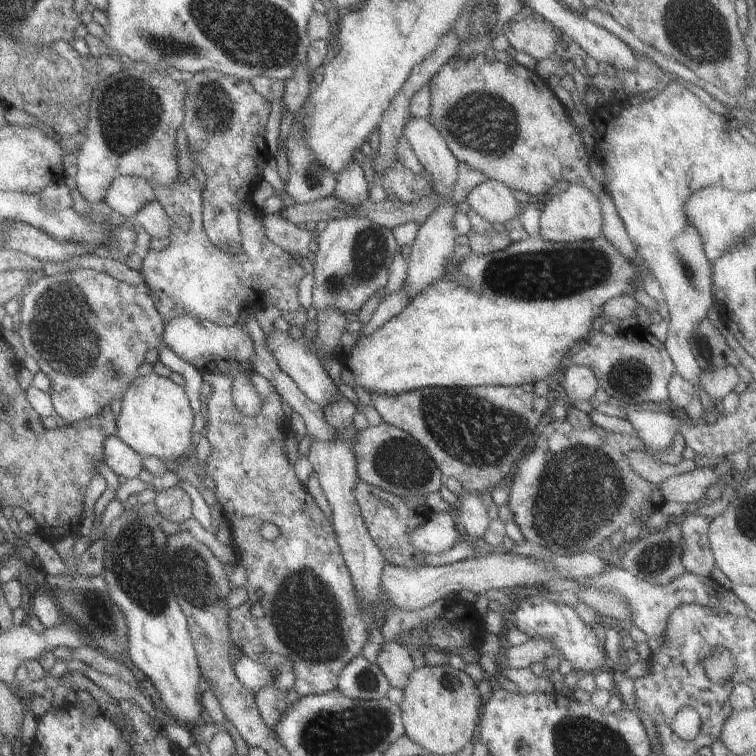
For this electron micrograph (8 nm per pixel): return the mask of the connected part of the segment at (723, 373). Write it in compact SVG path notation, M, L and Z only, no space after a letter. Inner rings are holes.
M732 365L720 368L720 370L716 370L716 368L704 370L702 368L698 387L702 386L700 392L706 392L713 403L718 403L727 394L734 391L740 381L740 376Z

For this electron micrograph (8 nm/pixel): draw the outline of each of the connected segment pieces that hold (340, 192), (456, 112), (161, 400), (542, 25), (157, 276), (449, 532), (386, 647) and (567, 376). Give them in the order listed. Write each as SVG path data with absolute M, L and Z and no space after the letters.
M352 161L335 177L336 186L332 196L340 198L340 202L346 202L350 206L360 206L368 198L368 180L362 166Z
M483 54L474 58L452 56L428 82L430 88L430 114L432 126L438 130L450 152L460 163L472 170L484 174L487 179L494 179L512 190L522 190L530 196L544 195L557 182L566 180L570 184L579 184L592 190L600 199L603 218L602 236L624 254L624 258L638 258L636 250L612 204L612 198L604 192L604 186L592 177L588 162L591 156L586 152L586 145L576 126L572 125L565 106L558 100L550 85L534 70L522 66L514 59L511 63L491 61Z
M152 372L134 378L124 392L115 435L140 456L156 456L160 463L174 466L185 458L192 447L194 416L184 387Z
M531 16L520 21L512 20L504 33L516 52L524 52L536 61L551 58L556 54L562 38L559 31L546 19L536 20Z
M193 175L178 176L170 185L156 184L154 180L149 183L155 198L170 217L188 216L191 221L188 230L172 231L170 244L163 250L150 248L143 253L142 266L138 270L164 324L172 318L188 315L223 327L234 326L239 318L238 305L247 304L247 310L252 311L257 307L276 306L290 326L304 329L307 309L298 301L298 284L307 273L288 252L266 238L263 214L253 203L248 201L241 206L240 250L232 254L214 246L204 232L202 191Z
M454 506L444 512L431 515L428 522L408 532L408 542L416 546L416 550L438 554L450 550L460 540L460 528L456 524Z
M390 641L382 644L375 661L388 678L390 686L403 689L415 670L412 656L407 646Z
M572 365L563 370L560 378L562 388L570 399L570 403L588 401L595 396L600 387L598 380L590 367Z

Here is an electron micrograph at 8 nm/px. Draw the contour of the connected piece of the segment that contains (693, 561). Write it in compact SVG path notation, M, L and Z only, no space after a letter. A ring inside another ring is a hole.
M687 513L680 519L680 536L682 536L682 542L684 542L684 546L682 546L682 554L680 554L680 560L682 561L682 566L684 567L685 572L704 577L711 576L711 571L715 566L715 560L708 542L708 527L710 526L710 522L714 522L714 518L704 516L704 514L695 515Z

